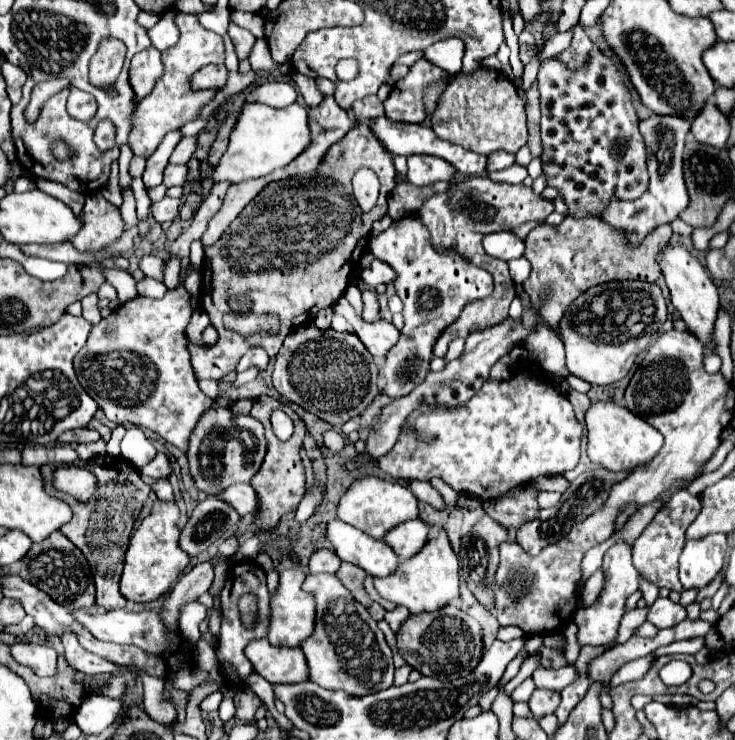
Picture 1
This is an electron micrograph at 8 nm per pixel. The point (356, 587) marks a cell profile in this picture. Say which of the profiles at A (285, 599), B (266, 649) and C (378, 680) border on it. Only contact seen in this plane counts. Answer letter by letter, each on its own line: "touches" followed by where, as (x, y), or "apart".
A: apart
B: apart
C: touches (356, 598)

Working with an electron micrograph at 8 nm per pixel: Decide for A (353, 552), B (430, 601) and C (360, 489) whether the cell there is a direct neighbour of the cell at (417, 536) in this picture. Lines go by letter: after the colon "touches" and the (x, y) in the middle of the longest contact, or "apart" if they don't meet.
A: touches (391, 548)
B: touches (417, 551)
C: touches (397, 525)

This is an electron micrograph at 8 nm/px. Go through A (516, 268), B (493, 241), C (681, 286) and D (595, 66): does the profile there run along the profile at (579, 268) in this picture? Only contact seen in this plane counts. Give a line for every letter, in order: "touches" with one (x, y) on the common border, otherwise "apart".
A: touches (529, 271)
B: touches (524, 247)
C: touches (658, 254)
D: touches (583, 216)

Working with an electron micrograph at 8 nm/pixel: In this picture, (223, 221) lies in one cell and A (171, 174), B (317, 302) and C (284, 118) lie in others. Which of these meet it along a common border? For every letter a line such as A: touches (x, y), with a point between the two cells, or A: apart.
A: apart
B: touches (235, 219)
C: touches (245, 179)

